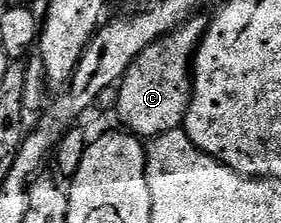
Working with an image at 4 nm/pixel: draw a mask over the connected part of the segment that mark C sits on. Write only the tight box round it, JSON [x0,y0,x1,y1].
[114,18,208,138]

